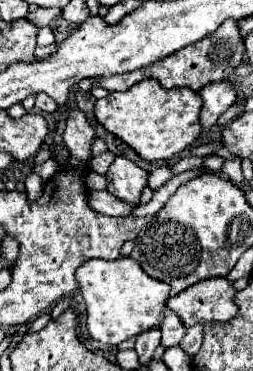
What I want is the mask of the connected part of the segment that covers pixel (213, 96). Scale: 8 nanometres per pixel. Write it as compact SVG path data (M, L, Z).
M229 80L221 82L211 82L209 86L199 90L199 96L203 100L203 110L201 110L201 124L203 128L213 126L219 116L237 102L237 90Z

